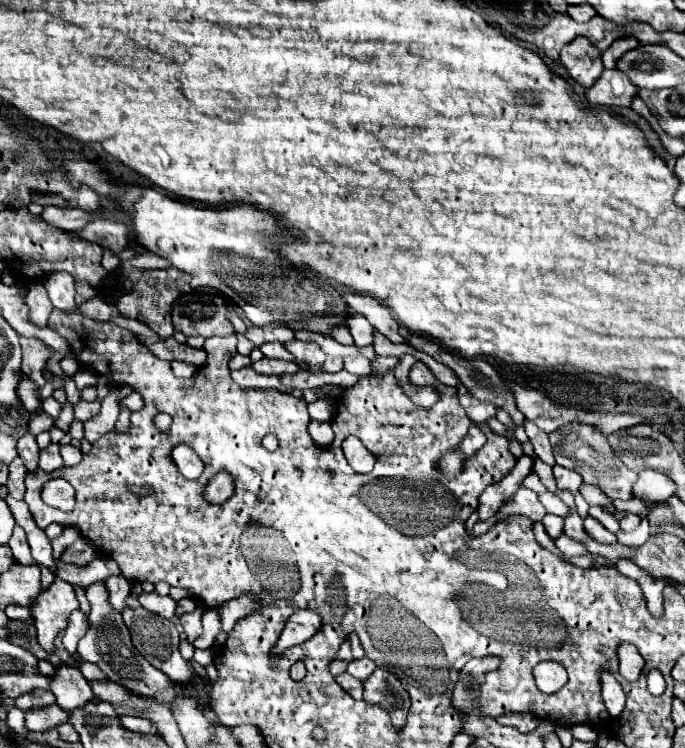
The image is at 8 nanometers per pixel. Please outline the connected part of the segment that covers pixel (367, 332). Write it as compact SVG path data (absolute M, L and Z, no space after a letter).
M347 316L347 326L355 338L357 346L373 344L373 326L363 316Z

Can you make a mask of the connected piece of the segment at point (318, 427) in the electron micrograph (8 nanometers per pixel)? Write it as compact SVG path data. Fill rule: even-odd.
M311 420L311 424L309 424L309 434L311 434L311 438L313 438L313 442L317 444L317 446L321 446L321 448L325 448L325 446L331 446L331 442L333 442L333 430L331 430L331 424L329 422L317 422L317 420Z

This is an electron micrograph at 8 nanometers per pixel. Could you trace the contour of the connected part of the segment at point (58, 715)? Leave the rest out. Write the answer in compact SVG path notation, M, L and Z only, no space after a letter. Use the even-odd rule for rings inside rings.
M51 704L47 708L31 708L25 712L25 726L29 730L37 730L37 732L45 732L49 728L55 728L65 720L67 712L57 708L57 704Z

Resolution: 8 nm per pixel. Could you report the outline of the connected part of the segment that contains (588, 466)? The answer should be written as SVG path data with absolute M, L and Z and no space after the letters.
M571 422L567 426L561 426L559 430L551 432L549 434L549 440L551 440L551 446L553 446L553 452L555 452L555 460L557 464L565 466L565 468L571 468L571 470L577 470L581 476L583 476L583 482L587 484L595 484L599 486L607 496L611 498L623 498L623 500L629 500L633 494L631 494L631 488L637 480L637 474L631 472L617 456L615 452L611 450L607 438L593 426L589 424L579 424L579 422Z

